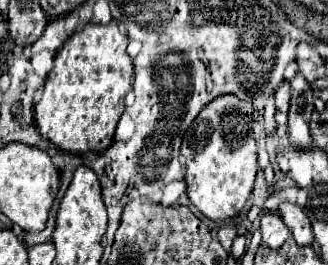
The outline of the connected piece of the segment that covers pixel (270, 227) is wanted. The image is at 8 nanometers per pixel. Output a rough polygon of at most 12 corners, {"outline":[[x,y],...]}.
{"outline":[[279,214],[261,216],[263,244],[279,248],[291,230]]}

